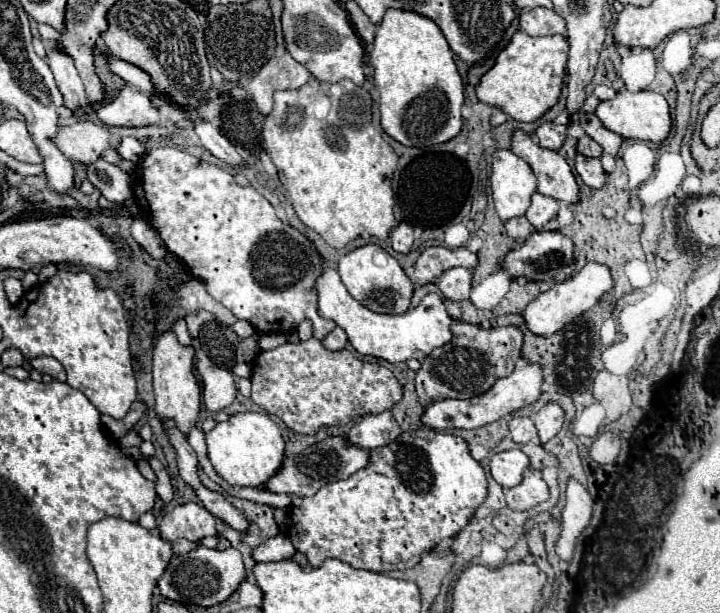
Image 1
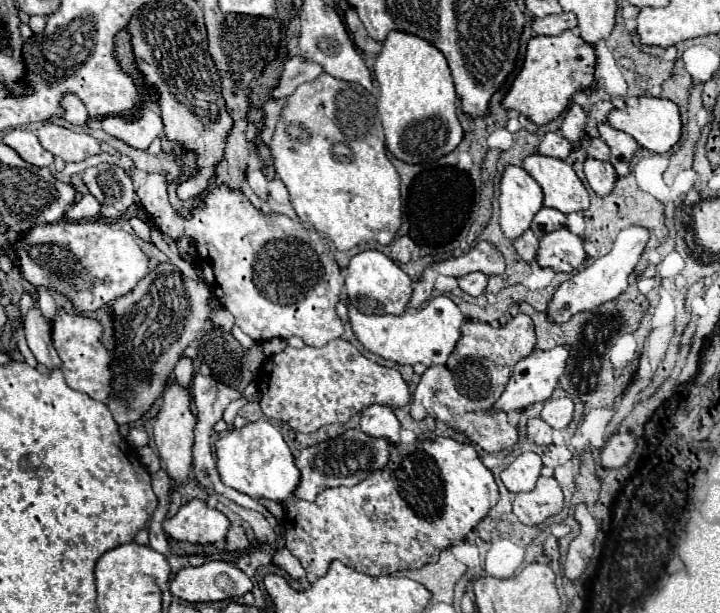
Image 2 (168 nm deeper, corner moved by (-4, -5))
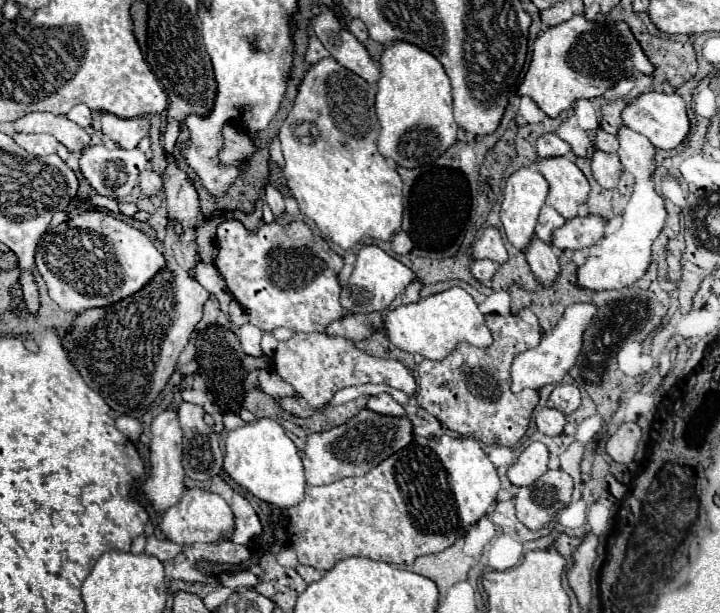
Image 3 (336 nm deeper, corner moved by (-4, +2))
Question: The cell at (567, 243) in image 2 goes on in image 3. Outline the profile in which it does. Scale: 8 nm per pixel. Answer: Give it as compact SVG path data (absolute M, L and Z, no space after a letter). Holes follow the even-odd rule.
M578 216L552 232L552 246L570 252L590 248L604 236L604 230L606 222L600 216Z

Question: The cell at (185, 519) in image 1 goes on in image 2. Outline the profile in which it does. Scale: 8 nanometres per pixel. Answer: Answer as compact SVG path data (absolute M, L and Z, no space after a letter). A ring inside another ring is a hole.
M192 499L180 511L164 521L164 531L170 539L188 543L218 543L226 539L230 521L218 509L208 507L200 499Z

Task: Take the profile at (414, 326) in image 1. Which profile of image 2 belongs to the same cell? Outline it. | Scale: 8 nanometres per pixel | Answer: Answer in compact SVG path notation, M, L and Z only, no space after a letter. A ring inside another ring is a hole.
M448 295L430 299L424 309L406 311L402 315L362 315L354 307L348 307L348 315L358 341L368 351L400 365L422 363L426 367L442 365L448 361L460 339L460 327L468 321L468 317Z

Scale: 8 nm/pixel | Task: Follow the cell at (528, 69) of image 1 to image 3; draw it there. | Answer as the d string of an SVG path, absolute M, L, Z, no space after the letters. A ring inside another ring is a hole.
M572 16L558 26L546 28L534 40L532 60L518 96L532 98L544 114L556 118L576 100L602 96L616 80L628 78L634 72L652 74L654 68L624 22L602 24L590 22L584 16Z

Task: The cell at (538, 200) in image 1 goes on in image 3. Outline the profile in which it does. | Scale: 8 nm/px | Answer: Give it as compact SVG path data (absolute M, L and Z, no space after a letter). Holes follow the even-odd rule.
M544 206L542 212L540 212L540 216L538 216L536 236L538 236L540 240L544 240L546 244L550 244L550 240L552 240L552 230L554 230L554 228L560 228L564 222L566 222L566 220L564 220L554 208Z

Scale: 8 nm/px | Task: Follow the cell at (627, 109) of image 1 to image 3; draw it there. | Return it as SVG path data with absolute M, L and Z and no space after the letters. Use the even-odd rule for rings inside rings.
M646 92L646 94L638 96L632 104L628 104L622 110L622 122L628 128L632 128L634 132L646 136L656 148L662 148L662 150L678 148L690 130L690 122L686 116L686 104L676 92L674 94Z

